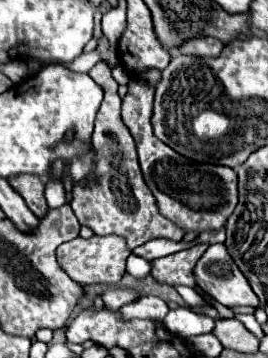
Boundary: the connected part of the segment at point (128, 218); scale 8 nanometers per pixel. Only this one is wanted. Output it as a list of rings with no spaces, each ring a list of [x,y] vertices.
[[[96,63],[90,69],[90,77],[102,87],[104,91],[104,101],[98,109],[96,123],[94,123],[94,135],[92,135],[92,145],[98,157],[98,169],[96,173],[100,175],[96,185],[90,187],[74,187],[72,195],[72,211],[78,217],[80,225],[90,227],[96,235],[120,235],[126,239],[128,249],[136,249],[138,245],[164,237],[170,241],[182,241],[186,231],[172,223],[170,219],[162,217],[156,205],[156,197],[152,191],[146,187],[140,165],[138,165],[138,155],[136,155],[136,145],[130,137],[130,131],[126,125],[122,125],[120,119],[120,103],[122,99],[118,97],[118,83],[114,81],[110,69],[106,63]]]

